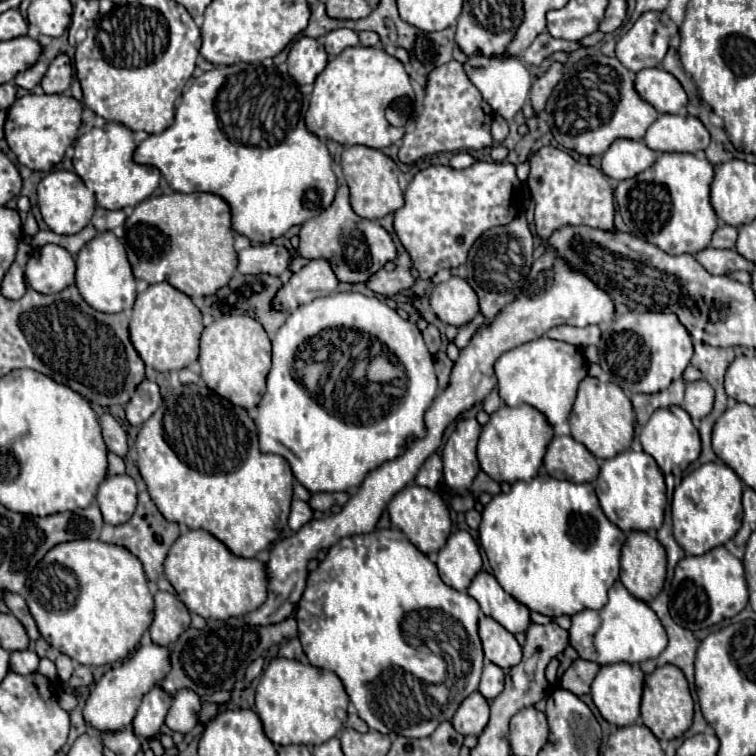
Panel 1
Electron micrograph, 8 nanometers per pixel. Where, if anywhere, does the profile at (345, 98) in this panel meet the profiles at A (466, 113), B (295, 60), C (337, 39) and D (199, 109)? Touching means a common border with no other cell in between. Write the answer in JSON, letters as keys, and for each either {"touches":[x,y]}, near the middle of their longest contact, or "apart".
{"A":{"touches":[402,136]},"B":{"touches":[321,71]},"C":{"touches":[344,49]},"D":{"touches":[307,127]}}

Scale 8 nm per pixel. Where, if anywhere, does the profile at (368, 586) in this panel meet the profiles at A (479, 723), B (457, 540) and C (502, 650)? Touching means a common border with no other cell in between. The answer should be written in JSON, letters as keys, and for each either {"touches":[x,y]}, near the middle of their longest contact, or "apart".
{"A":{"touches":[461,703]},"B":{"touches":[444,581]},"C":{"touches":[479,638]}}

